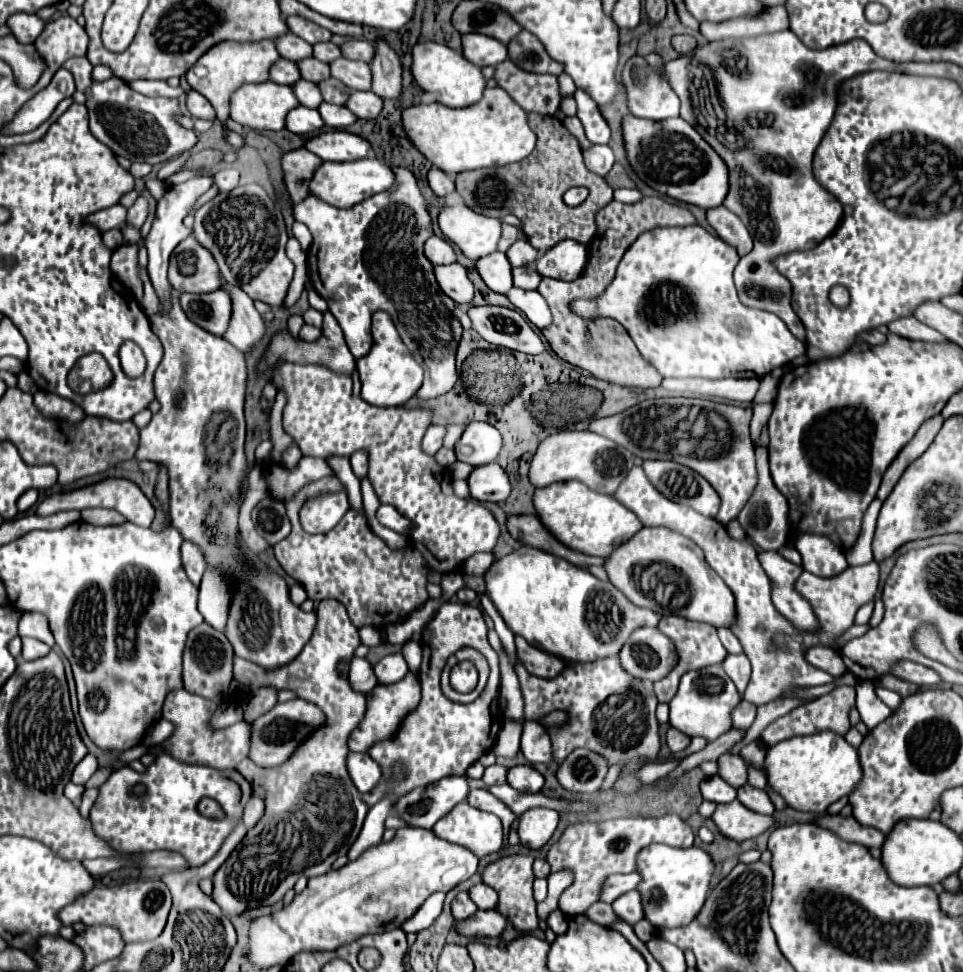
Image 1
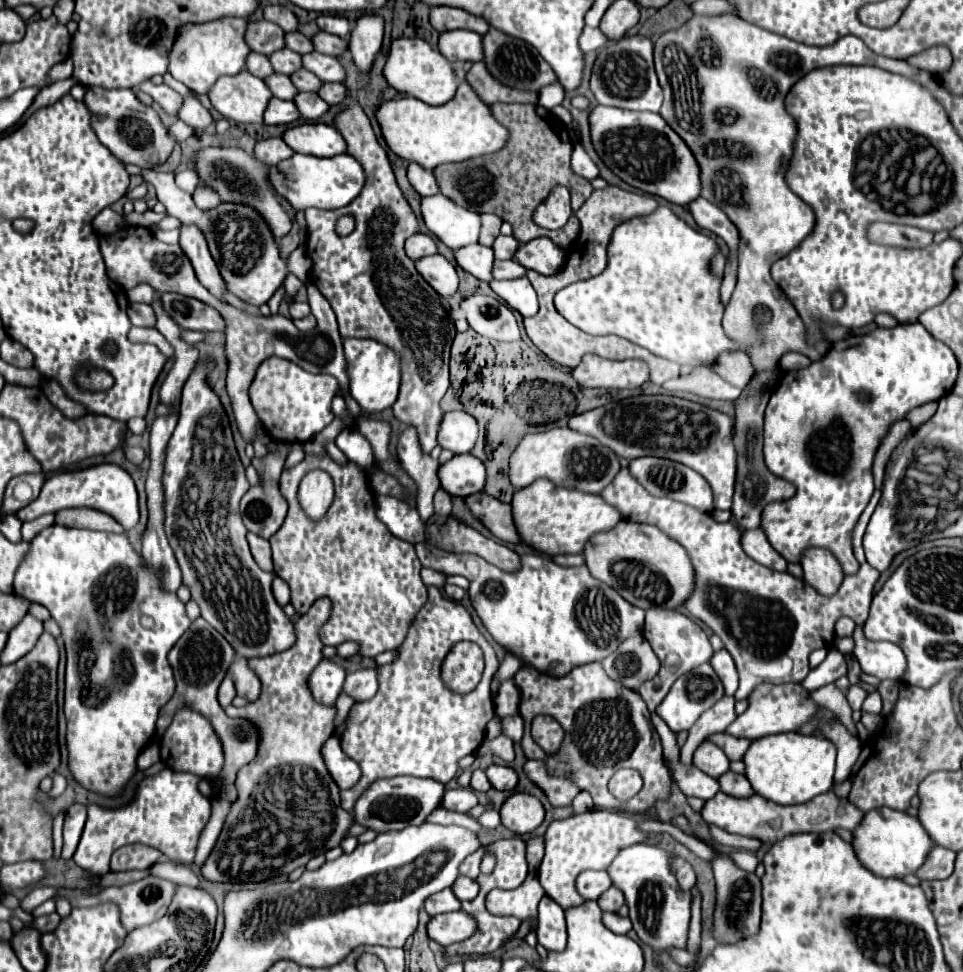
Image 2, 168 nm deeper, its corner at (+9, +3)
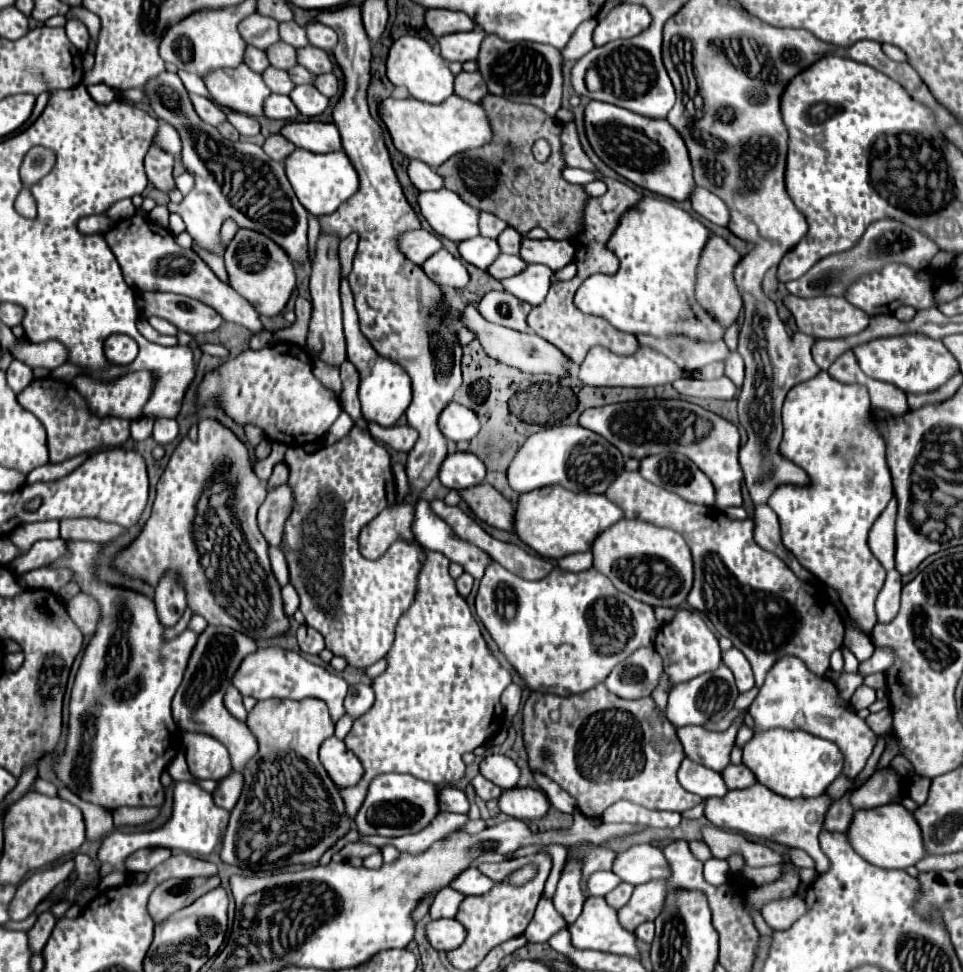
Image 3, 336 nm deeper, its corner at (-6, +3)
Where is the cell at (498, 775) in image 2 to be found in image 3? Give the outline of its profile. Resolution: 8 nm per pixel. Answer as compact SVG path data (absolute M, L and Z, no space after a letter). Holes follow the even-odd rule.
M491 753L479 763L479 771L485 779L495 783L501 789L511 789L517 785L519 779L519 767L505 755Z

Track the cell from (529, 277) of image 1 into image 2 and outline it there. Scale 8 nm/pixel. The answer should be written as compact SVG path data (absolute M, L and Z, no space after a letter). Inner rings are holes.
M496 261L494 263L494 279L518 279L526 275L526 269L516 261Z

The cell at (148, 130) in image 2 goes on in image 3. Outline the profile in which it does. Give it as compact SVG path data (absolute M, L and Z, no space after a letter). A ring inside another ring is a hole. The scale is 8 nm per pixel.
M151 145L147 157L145 157L145 171L149 181L163 193L169 193L175 189L173 181L173 157L165 151L159 151L155 145Z

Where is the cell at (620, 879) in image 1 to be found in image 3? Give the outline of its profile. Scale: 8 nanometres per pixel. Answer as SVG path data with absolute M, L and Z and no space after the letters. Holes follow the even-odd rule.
M595 871L595 873L587 879L587 889L589 889L589 895L605 897L605 895L607 895L609 891L613 891L619 883L621 883L621 879L619 879L613 871Z

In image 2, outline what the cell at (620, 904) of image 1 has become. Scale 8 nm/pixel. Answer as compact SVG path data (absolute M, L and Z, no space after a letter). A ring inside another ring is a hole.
M610 887L610 889L598 899L600 909L602 909L602 911L612 911L612 913L616 913L624 903L626 903L626 901L624 901L624 895L622 895L622 891L620 891L618 887Z

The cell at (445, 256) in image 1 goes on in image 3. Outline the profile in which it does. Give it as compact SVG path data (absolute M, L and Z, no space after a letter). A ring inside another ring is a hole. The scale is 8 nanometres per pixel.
M415 229L399 235L399 251L407 259L411 259L411 263L417 263L417 265L423 265L423 261L429 259L441 247L443 247L441 241L425 229Z

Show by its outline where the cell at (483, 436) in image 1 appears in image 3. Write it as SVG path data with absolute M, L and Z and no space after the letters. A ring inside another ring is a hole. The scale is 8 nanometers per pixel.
M451 401L439 415L439 431L453 441L471 441L479 433L479 421L471 409Z

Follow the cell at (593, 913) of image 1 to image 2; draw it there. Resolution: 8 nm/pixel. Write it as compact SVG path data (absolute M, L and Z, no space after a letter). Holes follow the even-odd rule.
M604 911L604 913L602 913L602 923L604 923L610 931L620 933L620 935L624 935L624 933L628 933L628 931L632 929L630 919L628 919L628 917L620 917L618 913L608 913L608 911Z

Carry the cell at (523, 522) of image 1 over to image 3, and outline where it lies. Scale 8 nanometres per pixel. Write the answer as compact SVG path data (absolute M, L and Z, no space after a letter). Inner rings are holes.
M481 483L469 489L459 491L461 499L469 505L469 509L487 525L503 529L503 531L513 531L513 505L499 495L489 483Z

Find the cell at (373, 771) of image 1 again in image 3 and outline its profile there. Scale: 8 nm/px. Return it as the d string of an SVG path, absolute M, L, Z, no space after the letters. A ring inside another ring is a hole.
M327 737L323 741L319 749L319 759L331 781L339 787L351 787L363 775L363 767L355 759L353 751L347 751L345 743L339 741L337 737Z

